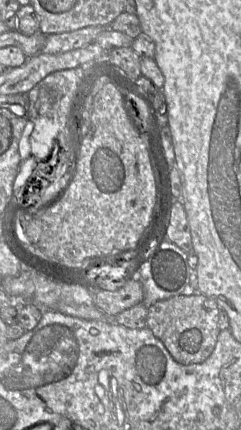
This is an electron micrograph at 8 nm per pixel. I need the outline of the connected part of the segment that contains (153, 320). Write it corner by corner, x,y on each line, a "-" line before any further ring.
202,294
178,295
148,306
146,327
162,341
174,360
180,364
204,362
213,352
220,330
218,304

